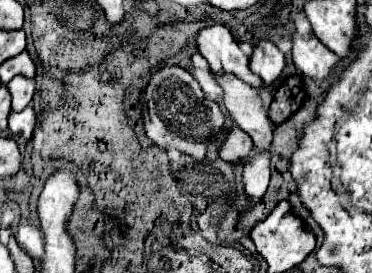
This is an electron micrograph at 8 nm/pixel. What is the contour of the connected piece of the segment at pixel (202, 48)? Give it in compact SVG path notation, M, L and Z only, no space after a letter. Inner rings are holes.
M211 25L203 29L197 37L197 47L199 53L209 61L213 73L233 73L247 85L263 87L263 81L251 73L249 59L239 49L239 43L225 25Z

